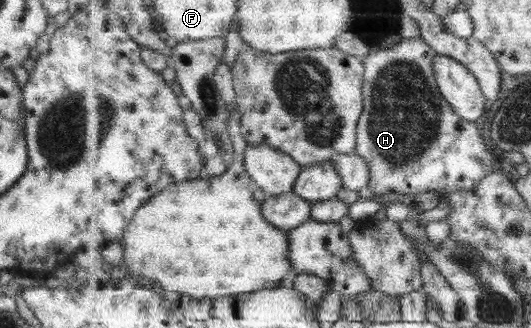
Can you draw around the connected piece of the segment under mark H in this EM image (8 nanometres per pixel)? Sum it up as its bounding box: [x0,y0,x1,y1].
[356,36,500,196]

